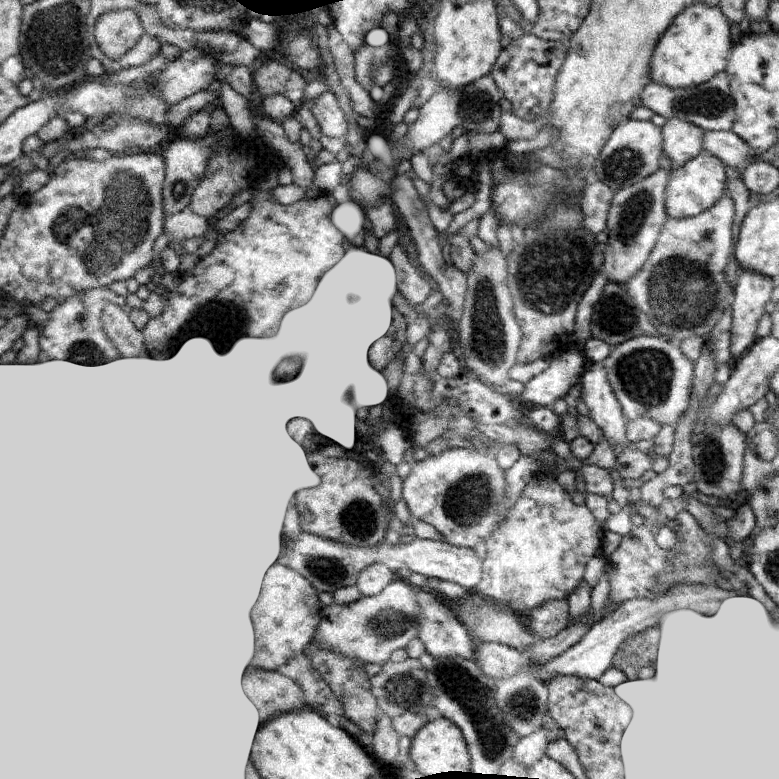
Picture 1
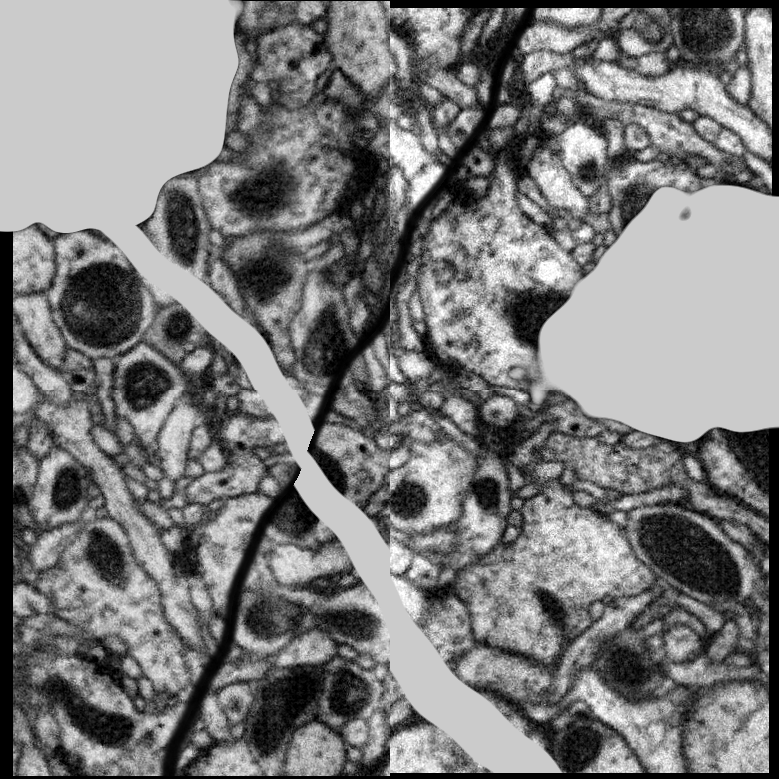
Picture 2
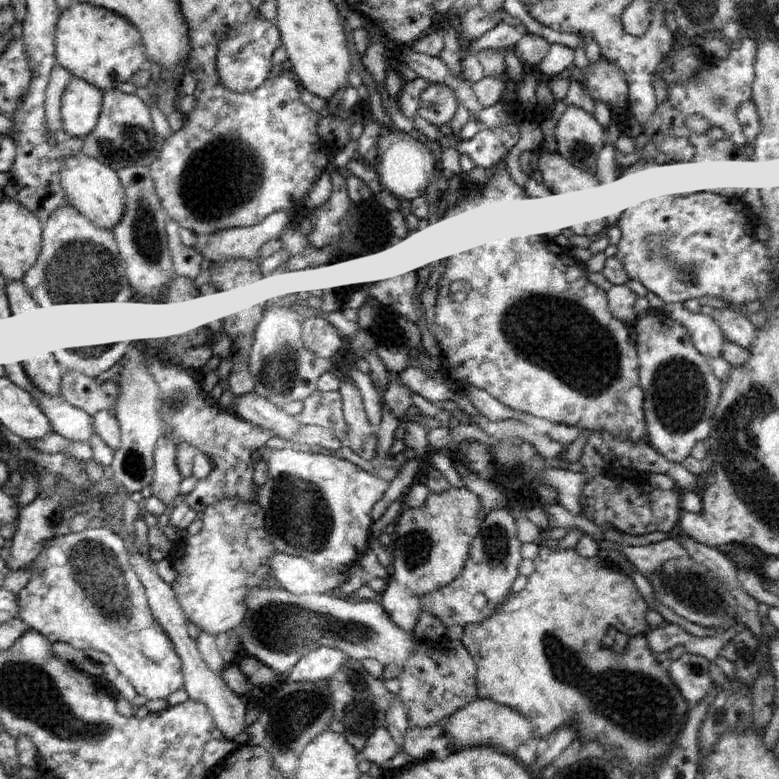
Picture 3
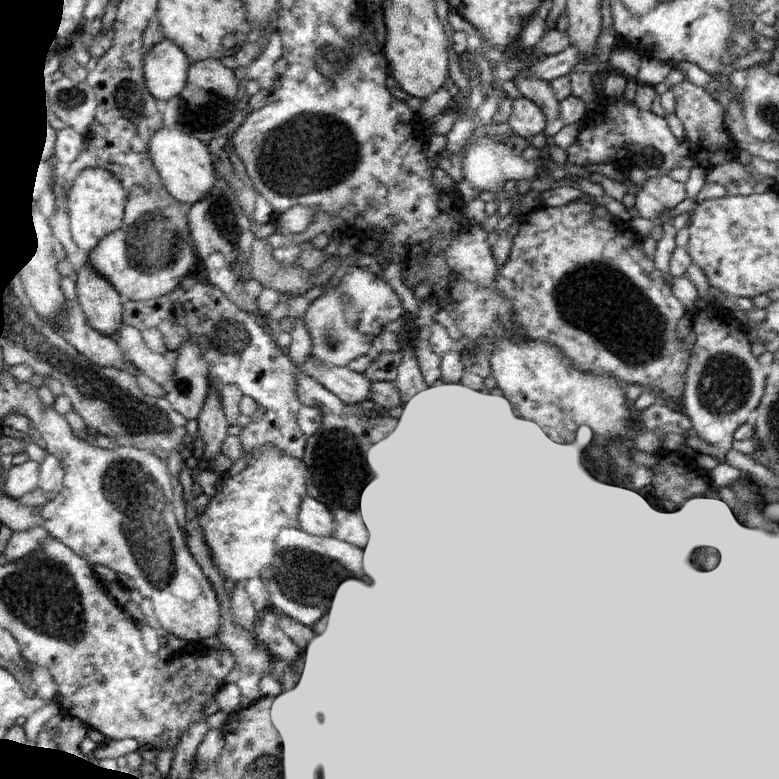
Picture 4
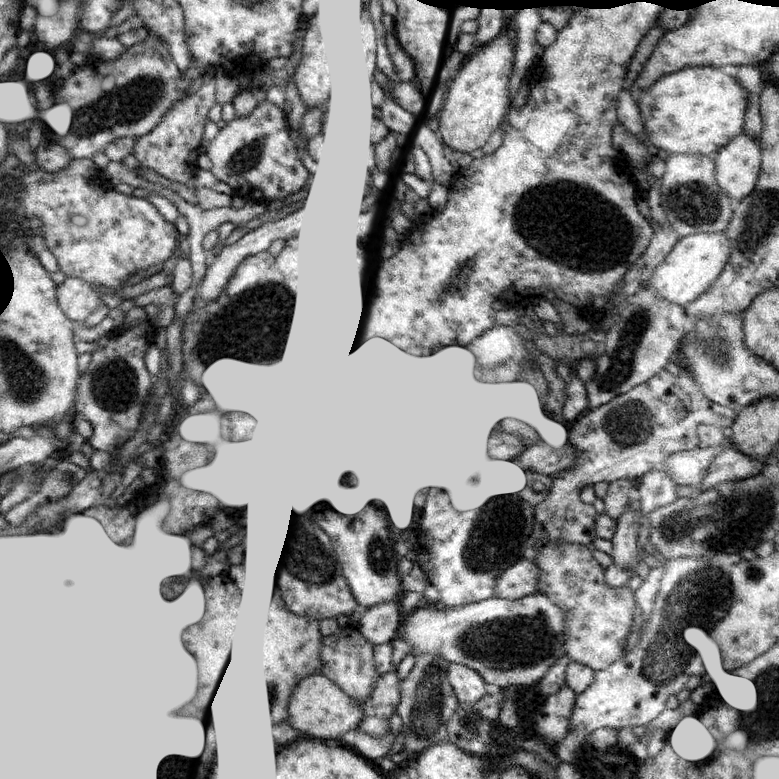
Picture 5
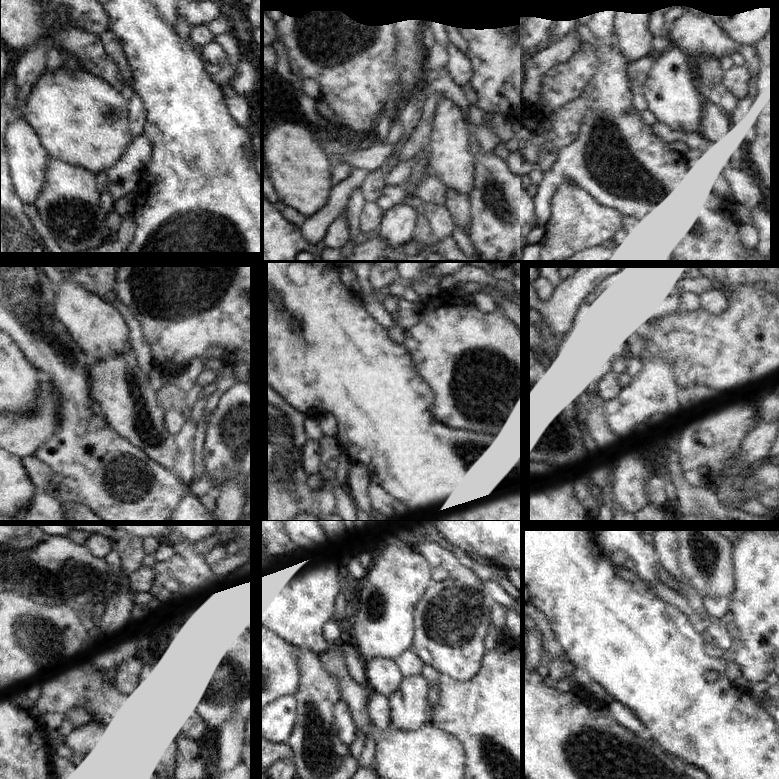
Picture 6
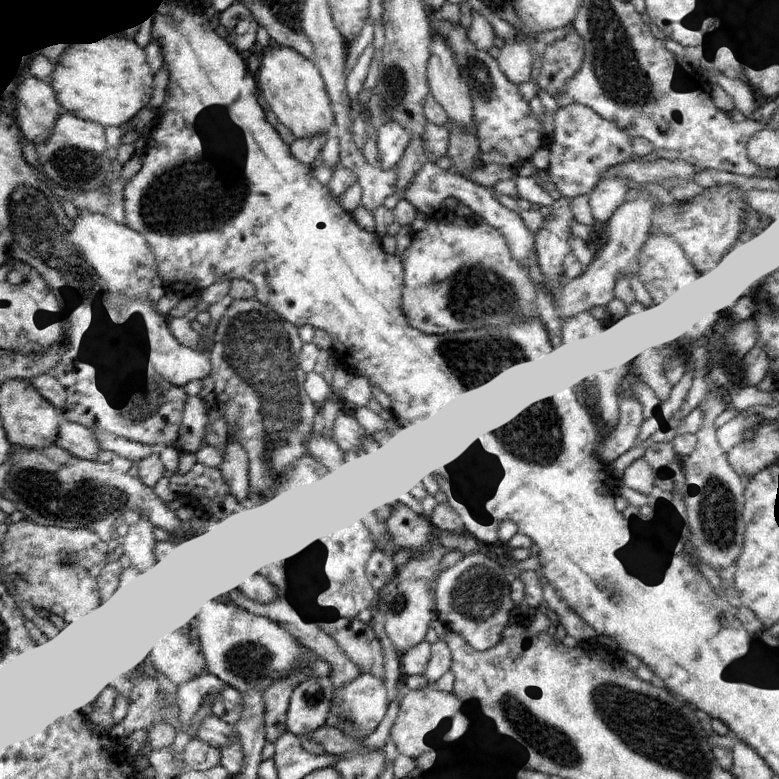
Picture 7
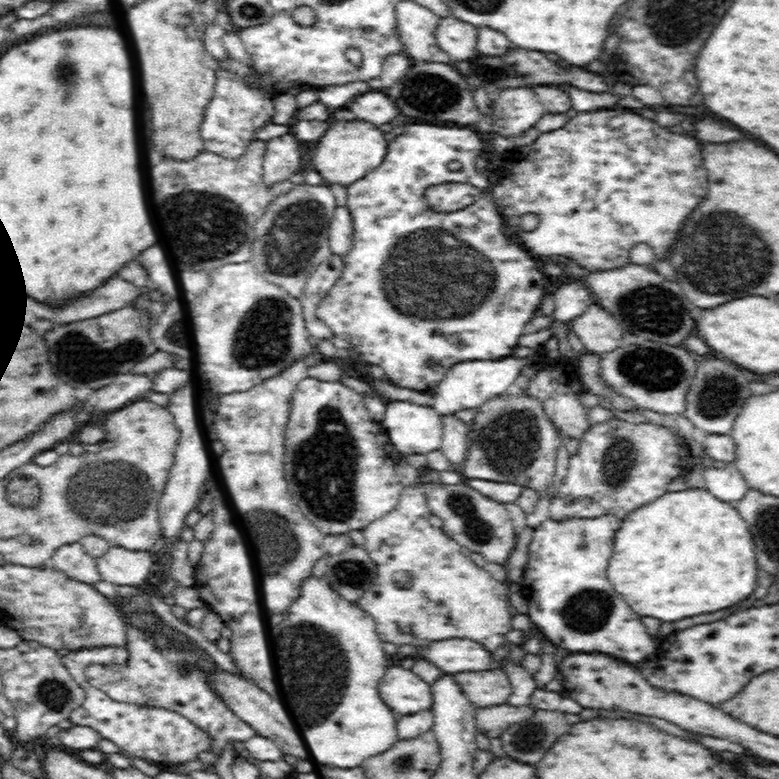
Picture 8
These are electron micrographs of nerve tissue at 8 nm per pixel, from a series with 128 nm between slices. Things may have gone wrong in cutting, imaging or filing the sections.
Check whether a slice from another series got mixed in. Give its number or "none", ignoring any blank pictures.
8

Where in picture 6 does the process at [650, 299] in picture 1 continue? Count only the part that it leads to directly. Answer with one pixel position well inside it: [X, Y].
[24, 434]

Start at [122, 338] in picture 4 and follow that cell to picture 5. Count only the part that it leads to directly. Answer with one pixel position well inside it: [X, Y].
[687, 468]

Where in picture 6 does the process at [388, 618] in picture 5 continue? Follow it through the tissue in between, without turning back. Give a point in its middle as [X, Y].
[382, 676]

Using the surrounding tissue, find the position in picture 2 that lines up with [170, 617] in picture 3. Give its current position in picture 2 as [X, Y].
[184, 614]

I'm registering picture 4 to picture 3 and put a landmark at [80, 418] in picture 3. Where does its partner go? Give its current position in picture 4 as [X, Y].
[136, 337]

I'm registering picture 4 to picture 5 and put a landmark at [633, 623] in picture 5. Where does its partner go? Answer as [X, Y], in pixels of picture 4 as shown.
[190, 533]

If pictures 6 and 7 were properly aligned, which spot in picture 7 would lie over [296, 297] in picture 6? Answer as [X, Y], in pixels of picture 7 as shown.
[297, 220]

